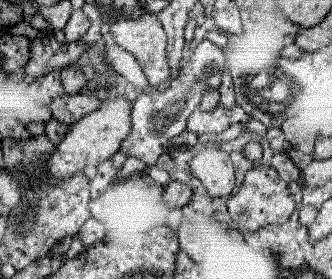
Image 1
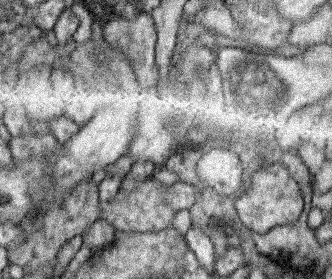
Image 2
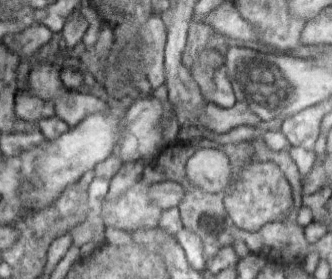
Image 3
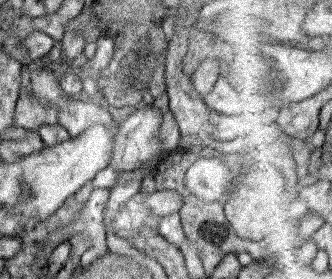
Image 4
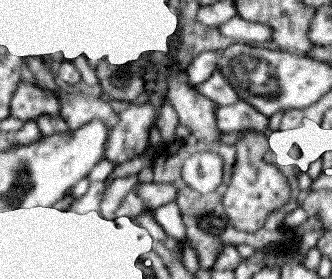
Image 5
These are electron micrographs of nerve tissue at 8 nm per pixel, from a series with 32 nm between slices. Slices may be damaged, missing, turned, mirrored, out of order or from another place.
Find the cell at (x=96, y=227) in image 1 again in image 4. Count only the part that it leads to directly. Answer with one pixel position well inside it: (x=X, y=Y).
(x=80, y=244)

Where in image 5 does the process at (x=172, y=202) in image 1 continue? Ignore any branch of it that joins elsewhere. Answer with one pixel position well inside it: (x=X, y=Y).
(x=157, y=195)

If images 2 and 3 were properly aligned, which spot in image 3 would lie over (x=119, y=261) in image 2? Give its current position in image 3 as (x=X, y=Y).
(x=109, y=259)

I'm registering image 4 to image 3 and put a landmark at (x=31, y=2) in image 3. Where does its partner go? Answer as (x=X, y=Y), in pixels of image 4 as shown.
(x=32, y=11)

